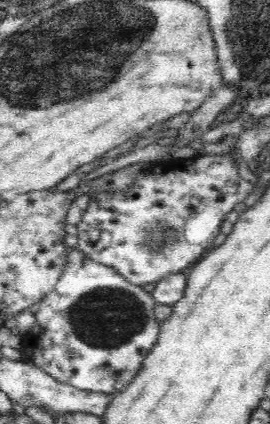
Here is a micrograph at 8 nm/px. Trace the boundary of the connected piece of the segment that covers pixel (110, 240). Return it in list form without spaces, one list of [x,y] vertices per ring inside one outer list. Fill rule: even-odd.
[[[209,154],[184,160],[170,158],[166,163],[154,163],[135,177],[127,191],[93,193],[77,225],[79,252],[89,260],[115,269],[131,284],[157,284],[171,274],[188,272],[211,249],[227,214],[249,197],[253,187],[254,183],[239,175],[231,154]]]

